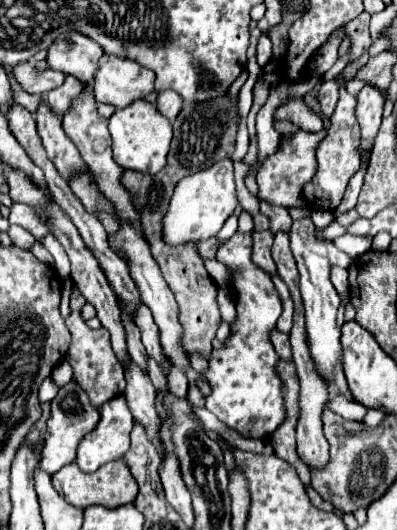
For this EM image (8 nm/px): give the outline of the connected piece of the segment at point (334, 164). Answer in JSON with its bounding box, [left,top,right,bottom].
[304,52,368,210]

